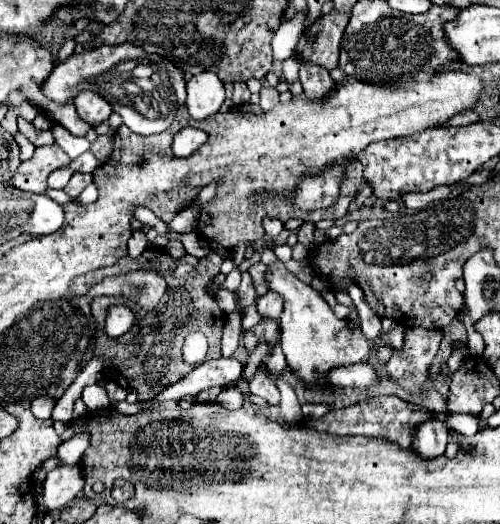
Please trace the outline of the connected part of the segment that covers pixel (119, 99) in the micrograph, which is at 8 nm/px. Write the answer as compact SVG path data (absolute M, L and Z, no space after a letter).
M133 43L101 45L83 53L73 53L63 63L55 65L45 87L45 95L57 103L65 103L81 91L97 91L105 97L113 111L123 117L123 123L137 135L163 133L171 127L171 121L179 107L185 105L185 79L183 71L169 59L147 53Z

